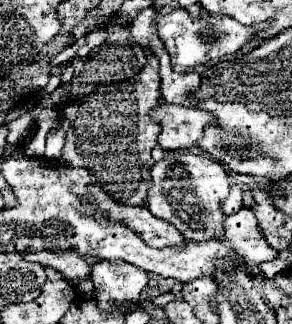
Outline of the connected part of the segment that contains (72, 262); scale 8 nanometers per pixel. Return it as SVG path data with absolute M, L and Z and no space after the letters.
M43 250L43 252L37 252L37 254L23 254L23 258L31 260L31 262L41 262L43 266L51 266L51 268L63 272L65 280L71 282L71 286L77 286L77 282L89 278L87 260L77 256L77 254L69 254L69 252L57 254L57 252Z

